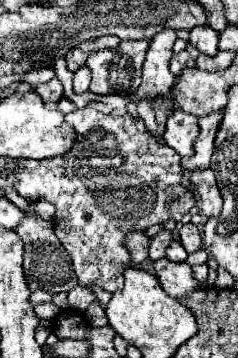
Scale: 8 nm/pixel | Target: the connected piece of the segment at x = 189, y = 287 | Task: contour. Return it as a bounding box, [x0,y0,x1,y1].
[154,258,216,300]

